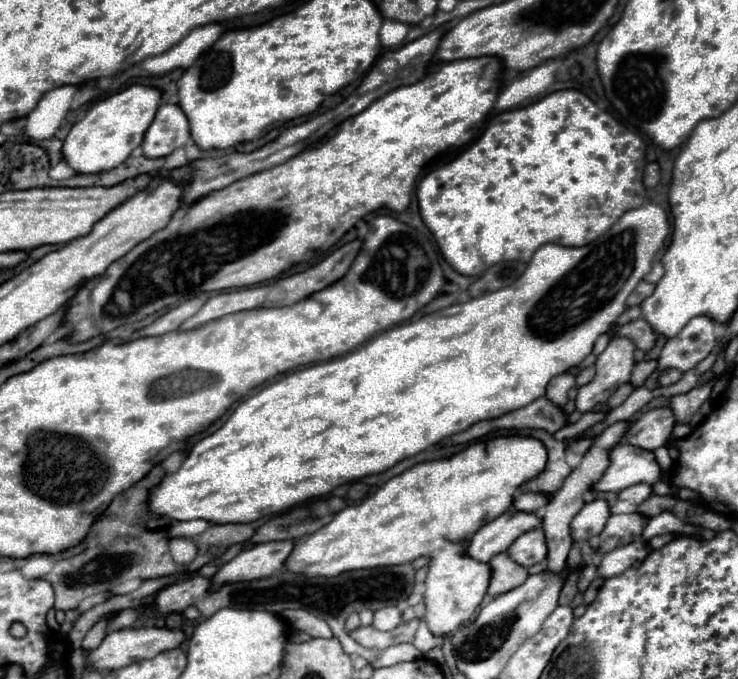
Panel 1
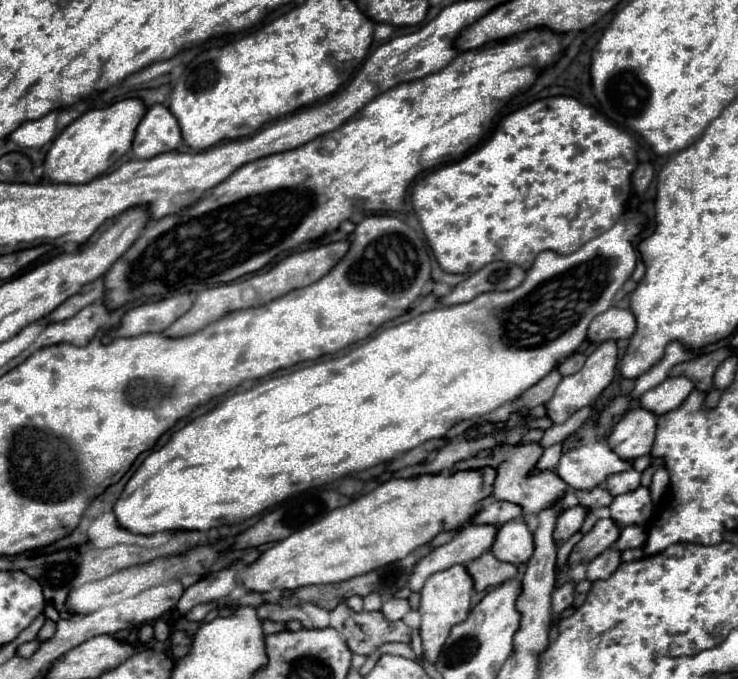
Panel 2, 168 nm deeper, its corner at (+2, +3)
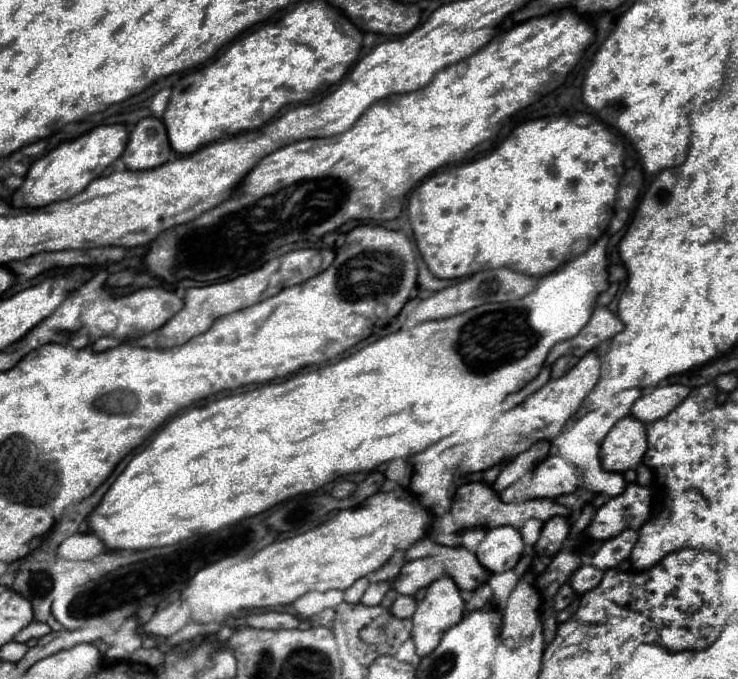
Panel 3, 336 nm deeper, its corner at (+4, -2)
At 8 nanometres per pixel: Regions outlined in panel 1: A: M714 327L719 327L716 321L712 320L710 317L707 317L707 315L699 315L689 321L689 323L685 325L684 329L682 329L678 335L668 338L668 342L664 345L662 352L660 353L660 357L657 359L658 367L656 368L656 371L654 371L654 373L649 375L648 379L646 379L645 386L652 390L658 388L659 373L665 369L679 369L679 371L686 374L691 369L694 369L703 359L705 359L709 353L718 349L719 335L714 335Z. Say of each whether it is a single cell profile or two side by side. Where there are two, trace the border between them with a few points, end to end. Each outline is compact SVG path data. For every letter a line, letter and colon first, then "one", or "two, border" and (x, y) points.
A: one

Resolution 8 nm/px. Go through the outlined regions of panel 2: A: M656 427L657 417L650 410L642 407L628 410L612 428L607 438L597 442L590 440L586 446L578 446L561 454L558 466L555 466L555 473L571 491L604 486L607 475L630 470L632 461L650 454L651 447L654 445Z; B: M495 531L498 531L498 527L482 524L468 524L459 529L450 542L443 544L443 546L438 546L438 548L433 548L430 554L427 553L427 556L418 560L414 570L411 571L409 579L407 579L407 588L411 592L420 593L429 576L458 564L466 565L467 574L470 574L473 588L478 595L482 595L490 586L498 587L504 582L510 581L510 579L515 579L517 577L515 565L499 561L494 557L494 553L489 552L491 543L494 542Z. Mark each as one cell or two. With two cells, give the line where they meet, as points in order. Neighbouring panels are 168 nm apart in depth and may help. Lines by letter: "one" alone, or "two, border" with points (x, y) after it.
A: two, border (603, 439), (619, 457), (631, 463)
B: two, border (488, 551), (484, 551), (465, 564)

